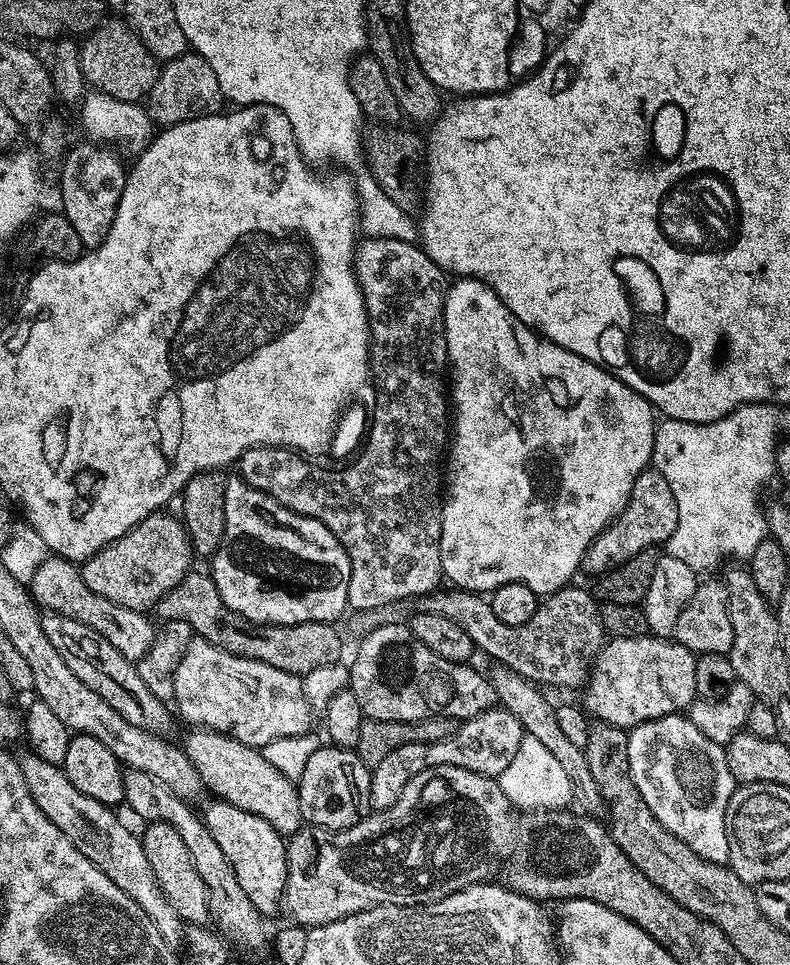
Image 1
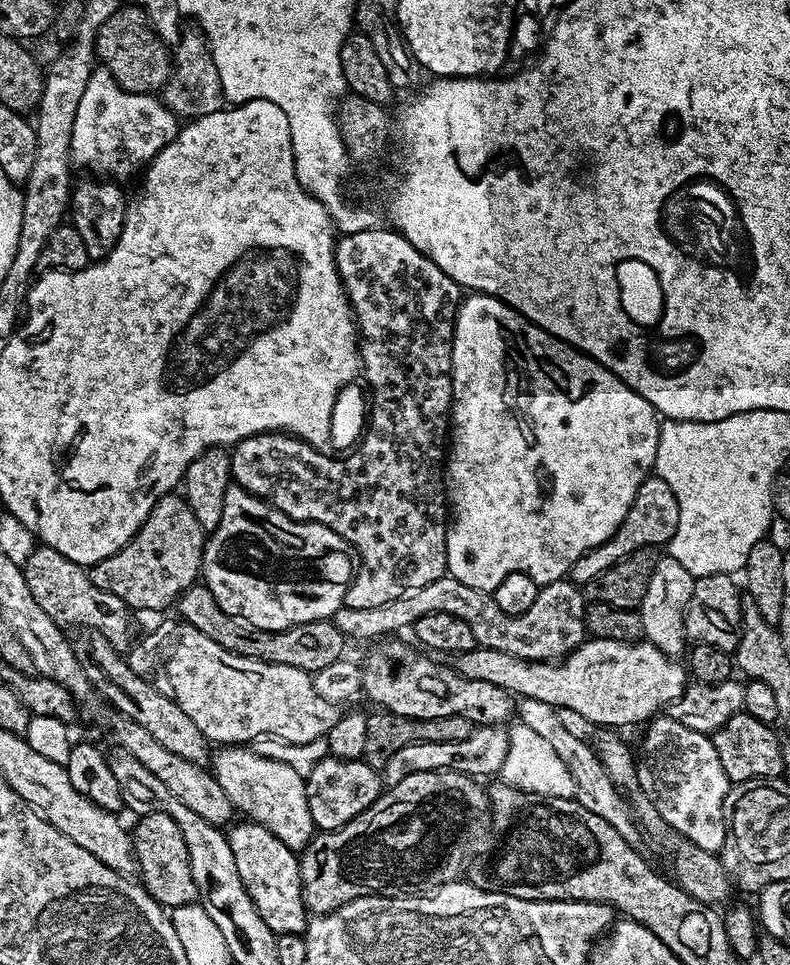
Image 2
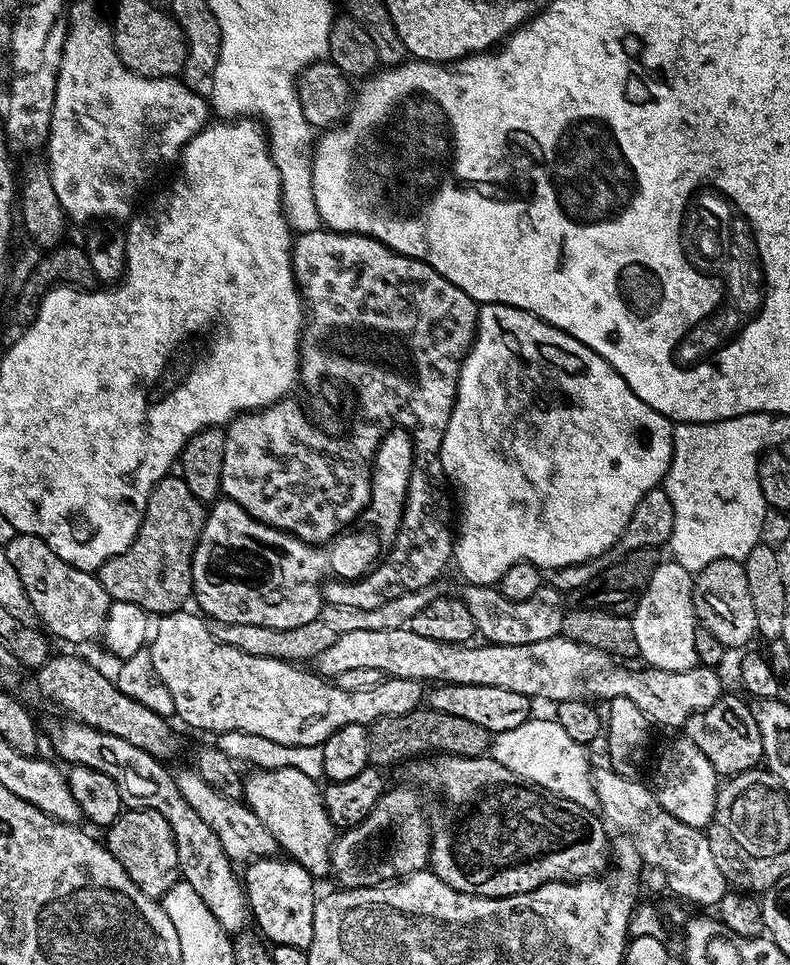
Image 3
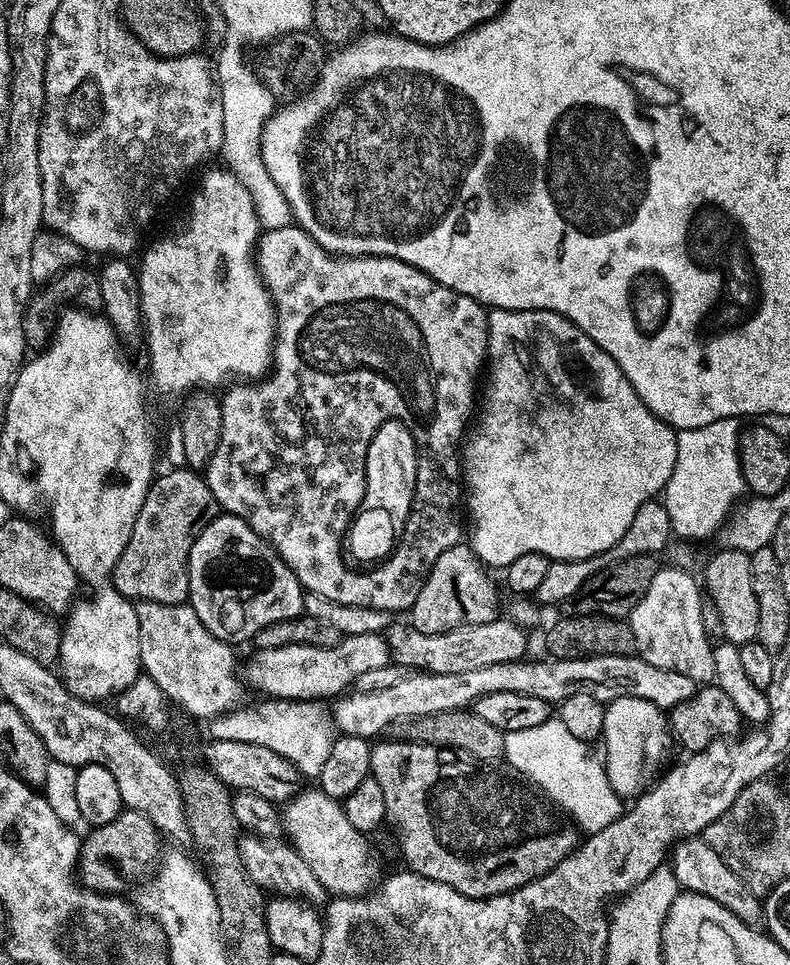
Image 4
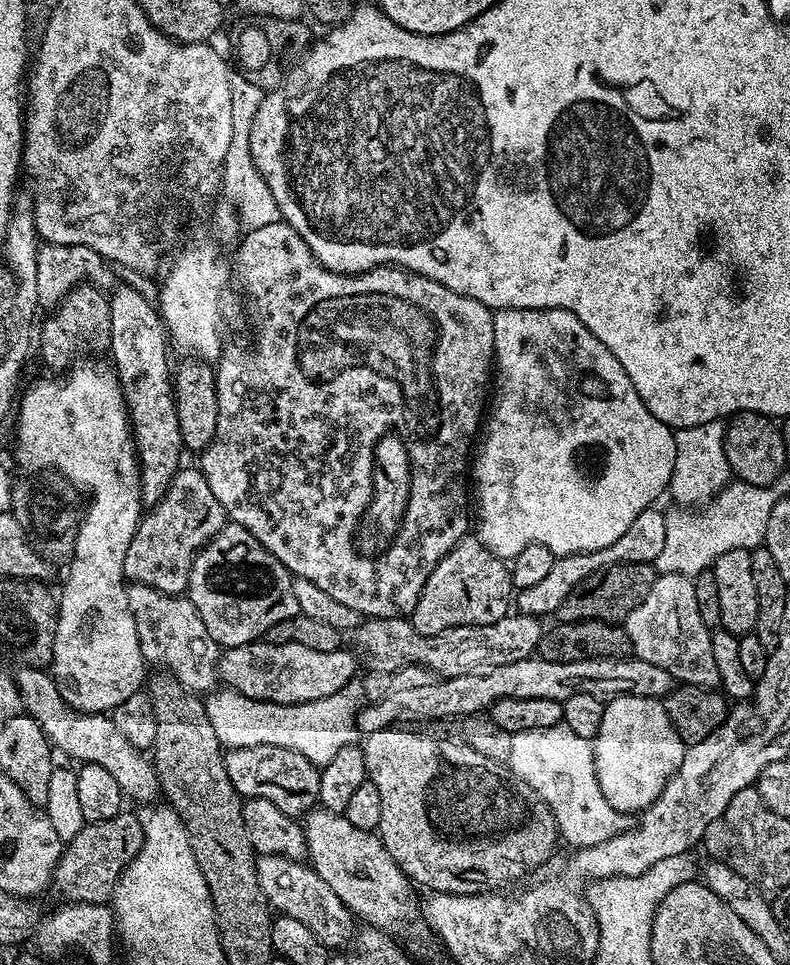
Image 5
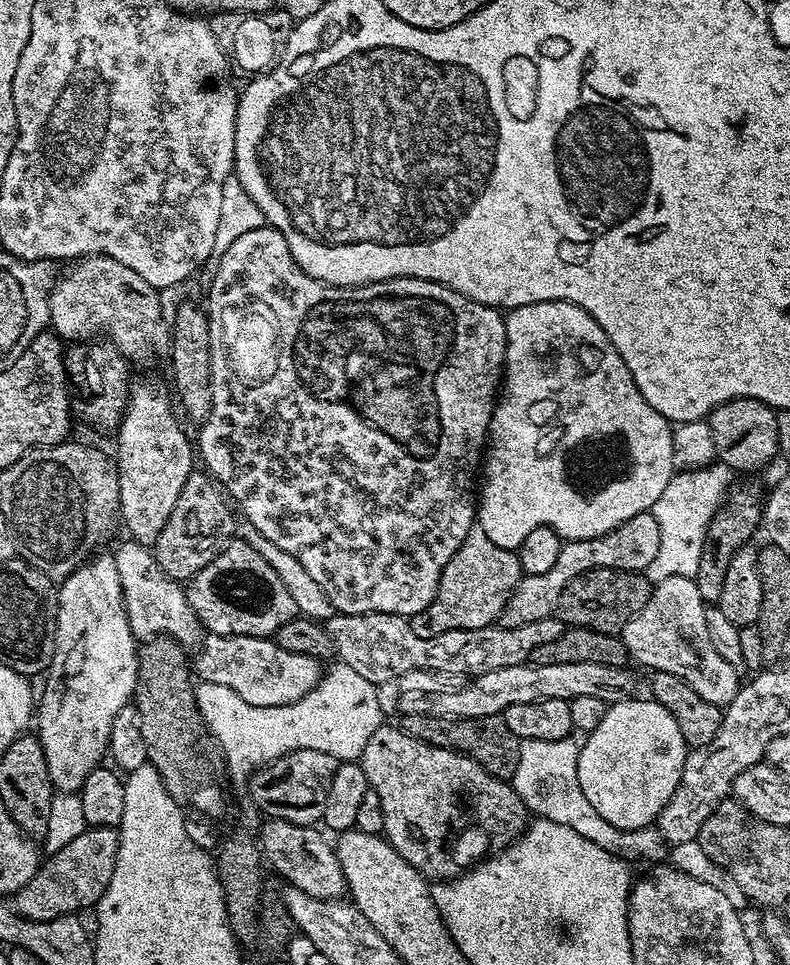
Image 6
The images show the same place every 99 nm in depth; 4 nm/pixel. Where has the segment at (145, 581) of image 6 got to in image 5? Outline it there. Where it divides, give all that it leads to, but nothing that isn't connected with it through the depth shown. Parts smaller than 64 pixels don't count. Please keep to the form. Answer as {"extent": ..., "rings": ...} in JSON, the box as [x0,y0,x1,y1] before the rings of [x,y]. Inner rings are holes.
{"extent":[127,582,222,694],"rings":[[[135,582],[129,583],[127,590],[130,614],[134,614],[134,630],[138,630],[138,642],[145,661],[149,665],[157,664],[157,669],[172,675],[182,686],[189,688],[192,692],[197,694],[211,693],[218,684],[218,661],[222,649],[214,642],[214,638],[210,638],[210,630],[206,630],[198,610],[187,595],[162,594],[150,586],[142,586]]]}

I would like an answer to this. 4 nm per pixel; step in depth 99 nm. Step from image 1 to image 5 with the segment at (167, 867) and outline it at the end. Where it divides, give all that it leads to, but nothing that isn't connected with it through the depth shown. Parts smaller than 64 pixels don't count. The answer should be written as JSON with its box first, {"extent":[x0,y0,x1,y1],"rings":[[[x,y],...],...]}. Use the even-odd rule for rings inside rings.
{"extent":[51,810,144,904],"rings":[[[122,810],[114,818],[106,818],[102,822],[85,824],[72,839],[64,845],[60,854],[60,860],[52,872],[51,891],[56,891],[61,896],[61,901],[70,904],[108,904],[112,899],[112,891],[120,880],[120,875],[130,866],[132,859],[142,850],[144,835],[142,834],[142,822],[135,811]]]}

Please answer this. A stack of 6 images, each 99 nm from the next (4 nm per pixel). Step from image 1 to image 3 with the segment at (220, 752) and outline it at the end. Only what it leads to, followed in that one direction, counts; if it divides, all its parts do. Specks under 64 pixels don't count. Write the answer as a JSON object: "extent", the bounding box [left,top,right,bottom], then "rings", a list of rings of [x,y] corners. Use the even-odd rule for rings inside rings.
{"extent":[242,768,338,878],"rings":[[[262,768],[249,772],[252,773],[244,780],[242,797],[244,803],[250,810],[254,810],[254,814],[258,814],[258,818],[262,818],[262,826],[266,826],[266,830],[270,830],[270,834],[274,834],[277,845],[283,851],[285,848],[288,851],[285,853],[291,859],[295,860],[297,864],[301,864],[313,878],[320,878],[324,875],[327,877],[332,866],[332,845],[336,842],[338,829],[333,824],[324,805],[321,785],[314,778],[302,774],[302,770],[293,768]]]}

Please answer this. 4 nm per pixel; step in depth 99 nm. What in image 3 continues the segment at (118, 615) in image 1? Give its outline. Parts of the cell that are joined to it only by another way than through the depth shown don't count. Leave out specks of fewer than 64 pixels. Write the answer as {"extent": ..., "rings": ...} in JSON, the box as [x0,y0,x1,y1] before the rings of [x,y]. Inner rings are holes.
{"extent":[6,534,110,644],"rings":[[[18,534],[6,547],[10,566],[14,566],[18,578],[22,578],[31,611],[36,611],[35,619],[49,637],[57,636],[68,644],[84,644],[103,633],[110,601],[93,573],[70,566],[70,562],[58,558],[48,543],[37,536]]]}

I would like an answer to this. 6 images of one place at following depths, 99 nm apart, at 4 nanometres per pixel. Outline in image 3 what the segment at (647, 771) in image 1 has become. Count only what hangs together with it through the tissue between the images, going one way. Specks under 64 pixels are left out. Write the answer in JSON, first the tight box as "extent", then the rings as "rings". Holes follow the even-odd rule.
{"extent":[650,738,718,830],"rings":[[[687,738],[679,739],[670,741],[668,749],[657,758],[656,777],[650,780],[650,784],[662,810],[688,826],[704,830],[712,823],[712,815],[716,810],[718,777],[714,766],[710,766],[710,758],[706,758],[706,754],[702,754],[694,742]]]}

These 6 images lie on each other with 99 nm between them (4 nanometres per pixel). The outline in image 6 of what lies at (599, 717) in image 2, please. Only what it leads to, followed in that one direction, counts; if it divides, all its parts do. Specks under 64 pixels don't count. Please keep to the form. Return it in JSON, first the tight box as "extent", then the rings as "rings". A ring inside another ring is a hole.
{"extent":[194,635,322,706],"rings":[[[205,635],[201,639],[194,655],[194,672],[203,683],[226,686],[234,690],[244,701],[252,706],[286,705],[304,697],[313,686],[320,681],[322,675],[321,661],[310,658],[306,654],[290,654],[290,650],[282,650],[275,639],[263,636],[213,636]]]}

